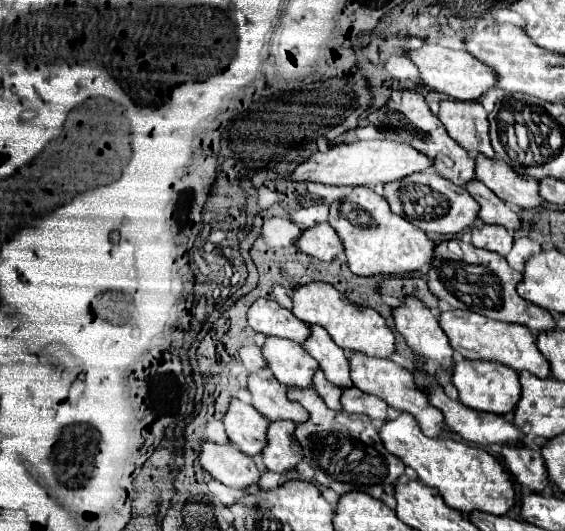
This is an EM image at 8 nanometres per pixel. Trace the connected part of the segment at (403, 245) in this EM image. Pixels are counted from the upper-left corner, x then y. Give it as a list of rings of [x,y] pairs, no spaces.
[[[355,188],[353,204],[347,200],[331,204],[329,224],[343,240],[349,268],[357,276],[405,276],[431,266],[435,242],[409,220],[391,212],[387,200],[371,188]]]

